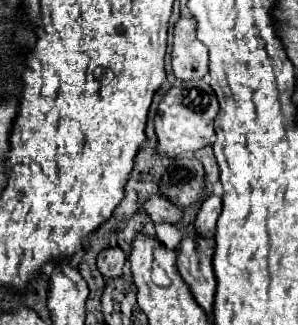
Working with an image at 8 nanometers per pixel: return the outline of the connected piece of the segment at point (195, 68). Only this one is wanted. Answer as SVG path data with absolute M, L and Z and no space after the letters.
M179 18L175 24L171 68L173 74L181 80L203 78L207 74L207 48L195 38L197 20Z

